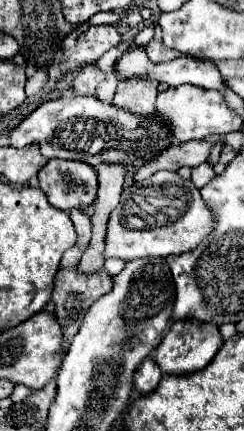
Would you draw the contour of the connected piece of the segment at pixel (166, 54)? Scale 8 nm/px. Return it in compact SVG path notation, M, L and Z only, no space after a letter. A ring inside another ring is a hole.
M156 27L154 39L146 45L146 51L148 51L148 57L150 57L154 63L170 61L170 59L182 57L178 51L172 51L172 49L168 49L168 47L162 43L162 29L160 29L160 27Z

